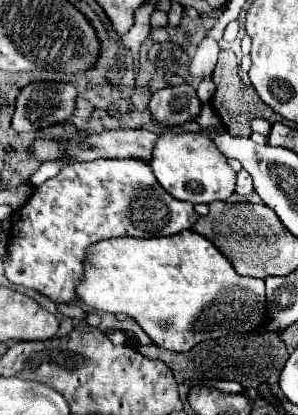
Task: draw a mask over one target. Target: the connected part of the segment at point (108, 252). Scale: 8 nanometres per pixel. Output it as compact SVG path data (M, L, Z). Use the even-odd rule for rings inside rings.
M192 229L154 239L110 237L90 245L84 257L84 279L76 287L76 295L94 311L128 315L158 347L170 351L190 351L204 339L258 331L268 321L264 279L238 275L230 261L206 237Z

